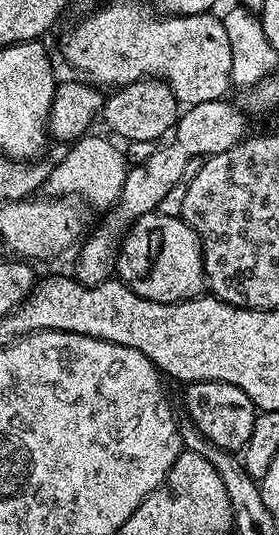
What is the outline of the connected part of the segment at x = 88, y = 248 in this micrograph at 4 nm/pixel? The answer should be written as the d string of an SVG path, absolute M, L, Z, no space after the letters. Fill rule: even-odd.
M175 138L169 145L151 153L141 164L130 167L119 200L104 215L106 218L103 224L80 245L82 248L79 252L79 262L73 274L81 284L94 288L110 279L116 271L117 254L124 235L139 218L156 211L161 206L159 204L164 199L166 201L172 195L174 188L184 181L183 176L187 168L190 169L193 159L189 156L189 148L181 148L181 144L185 144L185 140Z

